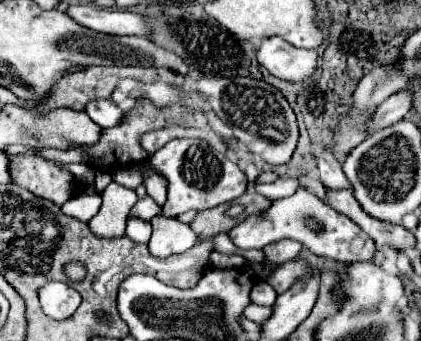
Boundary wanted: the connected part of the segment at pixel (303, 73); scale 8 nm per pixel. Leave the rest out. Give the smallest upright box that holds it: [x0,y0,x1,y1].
[258,37,318,83]

